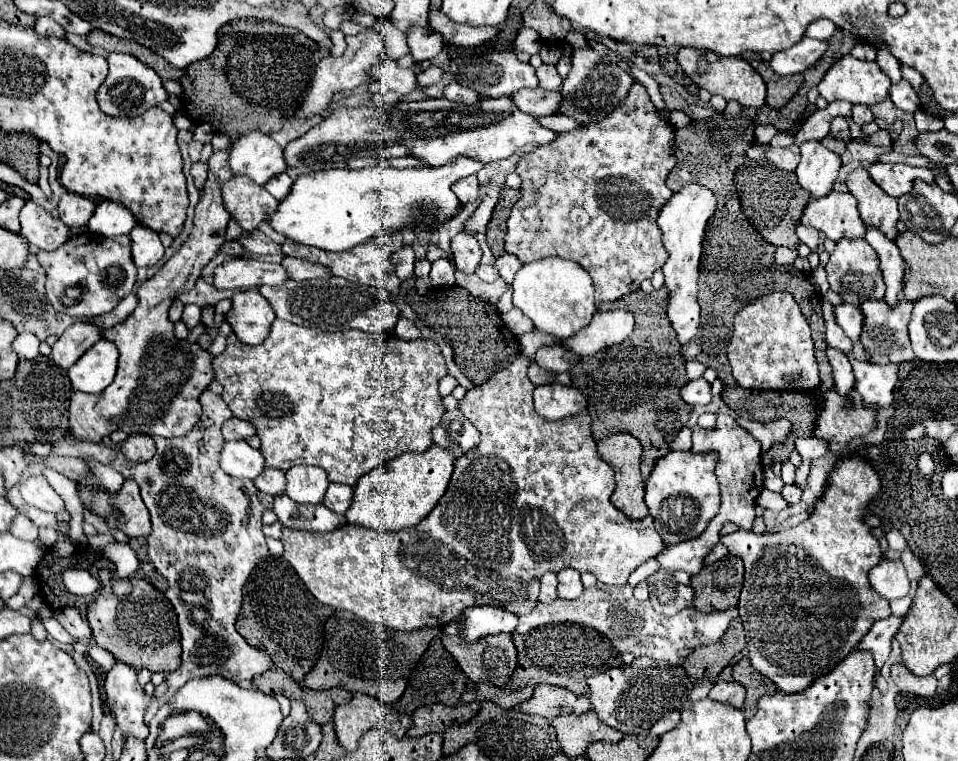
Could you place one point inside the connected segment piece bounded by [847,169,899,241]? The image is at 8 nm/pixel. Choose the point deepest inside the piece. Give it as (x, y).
(878, 209)

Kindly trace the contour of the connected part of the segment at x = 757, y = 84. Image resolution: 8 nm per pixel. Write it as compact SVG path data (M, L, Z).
M681 47L677 53L677 61L683 71L697 83L697 87L707 89L709 93L719 93L727 101L737 101L743 107L761 107L765 105L765 81L761 75L741 57L717 57L717 53L709 49L693 49Z

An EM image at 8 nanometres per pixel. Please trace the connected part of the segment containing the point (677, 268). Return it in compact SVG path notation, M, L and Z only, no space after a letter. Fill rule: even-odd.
M683 185L679 193L675 193L667 205L659 213L659 227L663 231L663 245L669 251L669 259L663 265L665 275L665 287L669 289L667 299L667 319L671 321L671 327L677 333L677 339L681 345L689 343L697 335L699 327L699 303L697 303L697 279L699 279L699 261L703 253L703 237L707 229L707 221L711 219L711 213L715 213L717 201L715 195L699 185Z

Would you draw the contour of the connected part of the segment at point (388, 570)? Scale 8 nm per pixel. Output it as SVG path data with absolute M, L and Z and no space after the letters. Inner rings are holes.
M519 355L507 369L501 369L497 373L493 373L493 377L489 381L485 381L479 387L473 387L467 391L465 399L461 401L459 409L463 411L463 415L467 415L467 419L481 431L481 443L463 453L457 461L455 461L455 469L449 481L449 487L443 495L443 499L435 505L435 509L429 513L429 517L425 517L421 523L417 523L415 527L409 529L401 529L401 531L375 531L375 529L367 529L367 527L359 527L359 525L343 525L339 529L333 529L329 533L317 533L317 531L299 531L299 529L291 529L285 527L281 533L281 541L285 547L285 561L289 561L289 565L295 569L295 573L299 575L299 579L307 585L307 589L313 593L313 597L317 597L323 605L331 605L337 609L345 609L355 613L357 617L370 623L379 625L387 625L391 629L399 629L399 631L415 631L421 627L441 627L447 625L451 621L455 621L463 609L467 607L475 607L475 605L495 605L501 609L507 609L515 615L527 615L533 611L537 597L539 597L539 579L547 573L547 571L561 571L565 567L573 567L579 573L593 573L601 583L605 585L613 585L613 587L623 587L629 579L629 575L647 559L655 557L659 551L663 551L663 541L659 537L659 533L655 531L655 525L651 521L651 515L647 515L645 519L631 519L625 513L621 513L611 501L611 493L615 487L615 477L613 477L613 469L609 463L605 463L599 453L597 453L597 445L595 439L591 435L591 417L587 415L587 411L573 415L573 417L565 417L561 421L543 421L541 415L535 413L533 407L533 389L535 385L527 379L527 365L529 365L529 357Z

